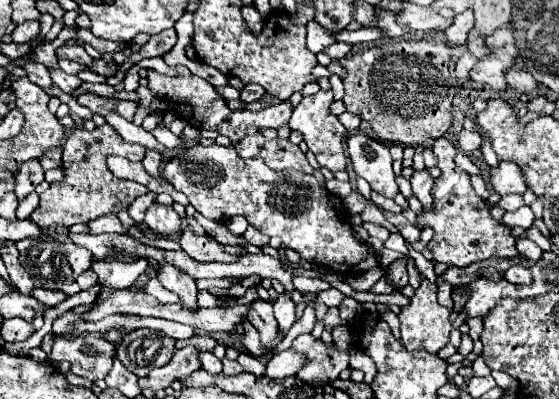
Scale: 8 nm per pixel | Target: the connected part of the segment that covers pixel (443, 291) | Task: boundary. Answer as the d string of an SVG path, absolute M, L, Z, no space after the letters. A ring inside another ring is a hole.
M438 276L436 284L438 286L439 303L451 310L454 306L451 299L452 286L447 283L441 276Z

